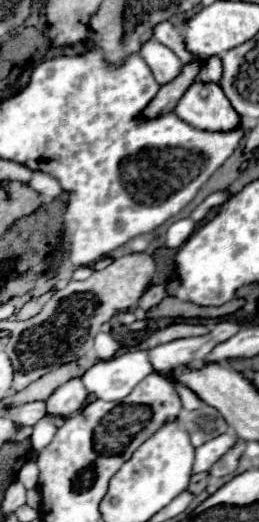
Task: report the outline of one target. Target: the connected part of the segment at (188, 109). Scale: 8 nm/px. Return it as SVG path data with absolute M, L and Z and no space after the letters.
M194 81L180 97L174 111L192 127L208 131L228 131L236 127L236 121L240 121L218 83Z

